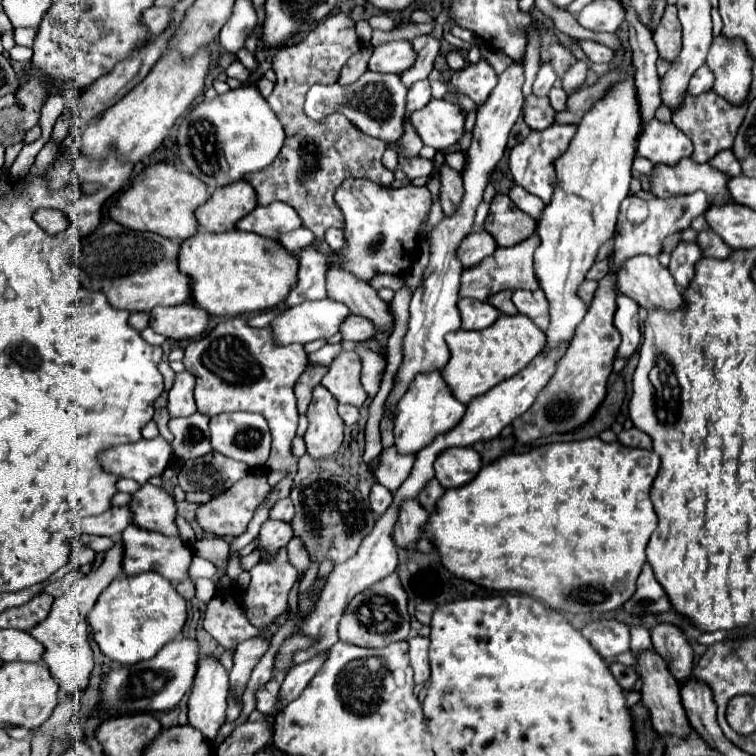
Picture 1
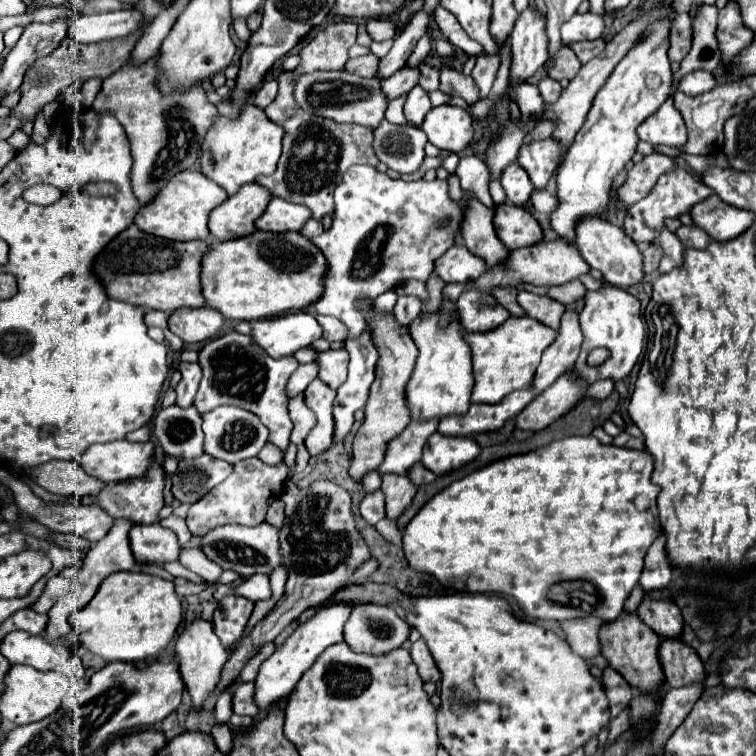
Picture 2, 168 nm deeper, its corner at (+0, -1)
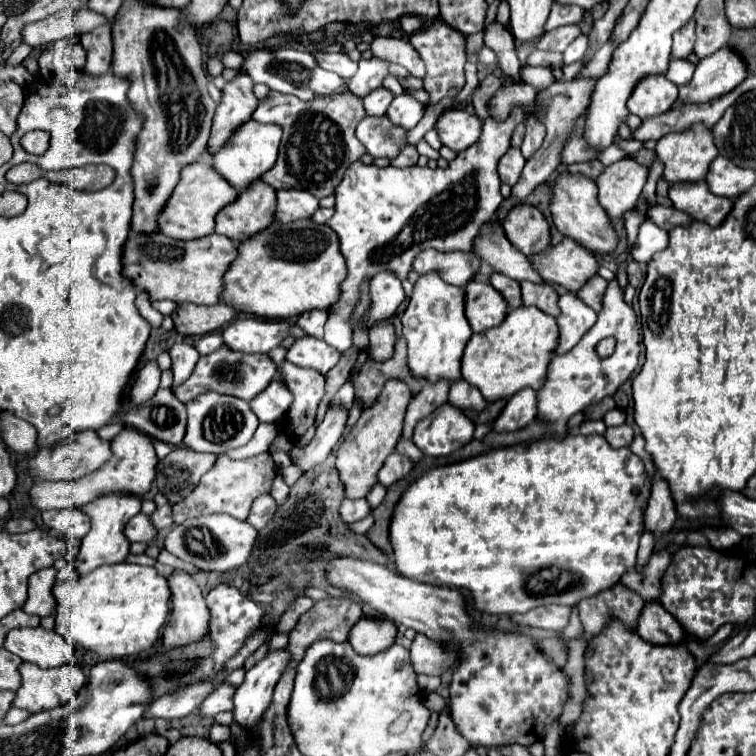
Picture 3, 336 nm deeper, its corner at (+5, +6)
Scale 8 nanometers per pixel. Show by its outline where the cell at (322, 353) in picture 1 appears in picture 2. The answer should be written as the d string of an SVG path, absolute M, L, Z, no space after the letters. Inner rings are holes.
M311 362L311 364L301 364L295 372L293 372L293 378L287 386L287 394L289 398L303 392L311 380L317 378L317 362Z

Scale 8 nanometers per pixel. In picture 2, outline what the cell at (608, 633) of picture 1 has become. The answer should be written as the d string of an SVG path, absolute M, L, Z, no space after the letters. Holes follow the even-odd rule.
M587 616L583 620L565 620L561 622L563 632L567 634L567 642L571 648L583 658L595 658L601 654L599 630L605 626L597 616Z

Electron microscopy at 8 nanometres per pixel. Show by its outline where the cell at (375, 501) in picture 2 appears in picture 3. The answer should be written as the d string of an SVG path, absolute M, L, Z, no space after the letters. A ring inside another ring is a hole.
M344 499L338 513L340 513L340 519L344 523L354 523L354 521L360 521L366 515L370 515L370 507L368 507L366 499L356 499L356 501Z

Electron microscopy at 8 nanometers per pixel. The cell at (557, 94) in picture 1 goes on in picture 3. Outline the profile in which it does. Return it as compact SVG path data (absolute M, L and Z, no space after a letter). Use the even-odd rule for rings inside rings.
M522 67L520 69L520 79L524 83L530 83L538 89L544 89L554 83L554 75L548 67Z

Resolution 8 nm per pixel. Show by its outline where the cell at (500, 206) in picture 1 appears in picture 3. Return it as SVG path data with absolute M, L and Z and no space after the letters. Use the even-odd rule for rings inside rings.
M530 203L514 207L502 223L508 241L524 255L536 255L550 247L550 229L544 215Z

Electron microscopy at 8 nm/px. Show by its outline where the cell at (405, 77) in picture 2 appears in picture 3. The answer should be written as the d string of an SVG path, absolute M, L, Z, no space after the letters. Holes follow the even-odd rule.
M378 87L376 91L372 91L370 95L366 95L366 97L362 99L366 115L376 115L376 117L378 117L378 115L384 115L392 99L394 99L394 97L392 97L390 91L386 91L384 87Z

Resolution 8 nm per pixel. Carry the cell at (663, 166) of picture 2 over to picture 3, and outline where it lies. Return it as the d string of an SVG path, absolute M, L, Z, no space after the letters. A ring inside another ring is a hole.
M622 159L622 161L616 161L612 163L610 167L606 167L600 177L596 179L596 185L598 185L598 201L602 205L602 209L606 211L606 215L610 219L618 219L624 211L632 209L644 189L644 183L646 183L646 177L648 177L648 169L642 167L640 163L632 161L632 159Z

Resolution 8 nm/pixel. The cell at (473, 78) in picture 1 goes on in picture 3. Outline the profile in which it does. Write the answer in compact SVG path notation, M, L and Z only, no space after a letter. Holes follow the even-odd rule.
M432 19L424 23L420 33L412 33L408 41L426 63L426 77L422 79L422 83L424 83L424 91L430 95L428 105L436 105L444 97L454 97L464 87L464 65L466 65L464 35L452 29L442 19Z

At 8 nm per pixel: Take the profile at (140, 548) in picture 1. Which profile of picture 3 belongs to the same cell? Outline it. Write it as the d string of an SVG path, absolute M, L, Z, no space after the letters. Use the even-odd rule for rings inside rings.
M138 513L138 515L134 515L134 517L128 521L128 525L124 527L124 535L126 535L126 539L128 539L130 543L134 543L134 541L148 543L148 541L154 539L156 529L154 529L154 525L150 523L150 517L148 517L148 515Z

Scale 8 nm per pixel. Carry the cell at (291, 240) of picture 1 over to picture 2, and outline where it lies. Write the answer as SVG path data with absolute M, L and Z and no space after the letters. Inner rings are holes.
M307 220L307 224L299 230L299 234L303 234L305 238L315 238L315 236L319 236L319 232L323 232L323 226L321 226L321 222L317 222L317 220Z

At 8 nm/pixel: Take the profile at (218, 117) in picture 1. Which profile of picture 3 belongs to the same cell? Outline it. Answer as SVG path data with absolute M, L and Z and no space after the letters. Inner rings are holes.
M250 121L246 125L242 125L242 129L238 129L238 133L234 133L234 137L230 137L230 141L226 143L226 149L222 149L222 153L218 153L218 157L212 157L212 165L218 169L218 173L222 173L222 177L238 191L244 191L252 181L260 179L262 173L266 173L268 169L274 167L276 157L278 157L278 147L280 147L280 139L282 139L282 127L278 125L266 125L266 123L258 123L258 121Z

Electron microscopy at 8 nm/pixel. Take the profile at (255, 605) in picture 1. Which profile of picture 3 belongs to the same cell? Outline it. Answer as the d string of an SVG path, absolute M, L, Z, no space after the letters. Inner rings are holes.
M214 723L214 725L212 725L212 731L210 731L210 741L216 743L216 745L220 745L220 743L230 741L230 739L232 739L230 735L232 735L232 731L230 731L228 727L222 727L222 725Z

